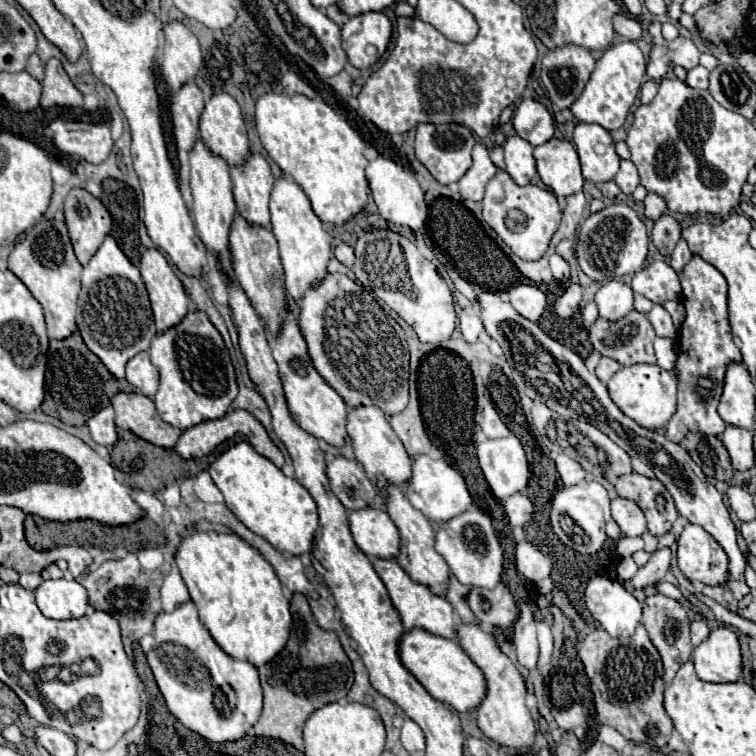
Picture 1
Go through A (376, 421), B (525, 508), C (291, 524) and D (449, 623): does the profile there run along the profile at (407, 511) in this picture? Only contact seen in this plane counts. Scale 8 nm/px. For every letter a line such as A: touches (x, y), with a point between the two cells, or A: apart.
A: touches (388, 489)
B: apart
C: apart
D: touches (418, 582)

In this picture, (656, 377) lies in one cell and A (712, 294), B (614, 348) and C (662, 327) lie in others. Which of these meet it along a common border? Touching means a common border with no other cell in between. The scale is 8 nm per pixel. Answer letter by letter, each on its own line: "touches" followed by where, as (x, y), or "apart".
A: touches (675, 400)
B: touches (638, 363)
C: apart

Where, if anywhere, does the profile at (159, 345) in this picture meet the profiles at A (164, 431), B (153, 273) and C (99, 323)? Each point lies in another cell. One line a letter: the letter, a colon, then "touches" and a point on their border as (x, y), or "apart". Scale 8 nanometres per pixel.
A: touches (165, 420)
B: touches (175, 324)
C: touches (150, 341)

